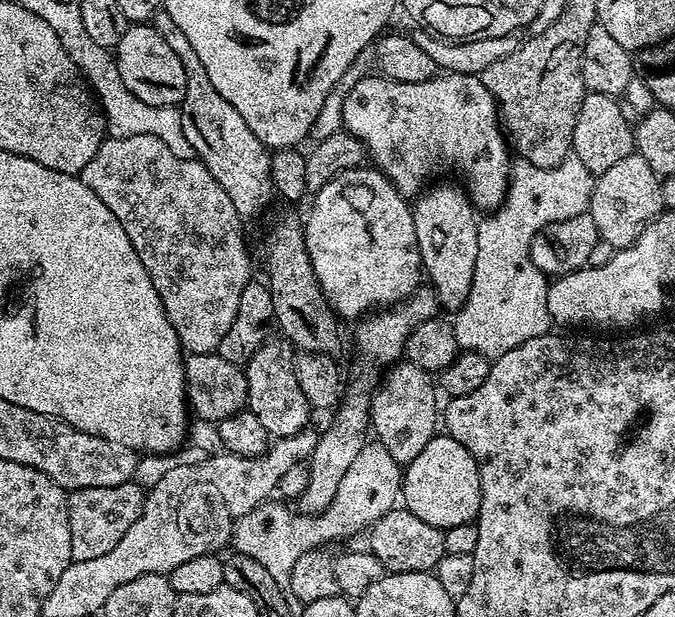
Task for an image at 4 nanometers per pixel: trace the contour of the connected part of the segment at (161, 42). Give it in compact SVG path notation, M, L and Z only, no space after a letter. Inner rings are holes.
M136 22L128 27L114 49L114 59L126 90L130 90L130 94L134 94L150 107L179 106L184 100L188 79L182 66L182 58L174 54L166 38L162 38L162 34L158 34L151 23Z

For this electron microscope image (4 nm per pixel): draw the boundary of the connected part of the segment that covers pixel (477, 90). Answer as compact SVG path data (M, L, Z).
M438 74L426 82L418 83L400 83L397 80L391 80L385 76L377 76L378 78L369 75L359 80L352 88L345 93L343 102L343 127L352 135L357 137L364 143L367 155L371 163L380 169L385 177L392 183L393 189L404 196L417 195L424 187L424 182L431 176L444 168L456 168L464 178L464 188L468 198L474 208L480 212L493 212L504 203L504 199L508 193L508 180L511 176L512 156L510 148L505 138L502 126L499 122L499 112L496 108L496 100L486 90L485 84L480 80L479 75L466 74Z

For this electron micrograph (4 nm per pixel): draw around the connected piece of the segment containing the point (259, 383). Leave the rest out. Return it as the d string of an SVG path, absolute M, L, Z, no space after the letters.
M268 344L265 348L257 347L256 353L252 356L252 361L246 364L246 375L248 378L248 403L247 411L254 414L254 418L258 418L258 422L262 422L262 426L266 426L269 437L283 438L285 436L293 436L295 432L309 427L308 412L310 413L310 405L306 394L302 394L302 386L296 377L296 365L293 357L288 357L288 352L280 344Z

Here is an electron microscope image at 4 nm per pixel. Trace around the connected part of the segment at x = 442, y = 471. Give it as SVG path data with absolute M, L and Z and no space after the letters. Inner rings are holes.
M433 436L422 454L403 469L402 500L409 512L441 530L473 523L468 514L480 515L480 469L476 460L452 436Z

